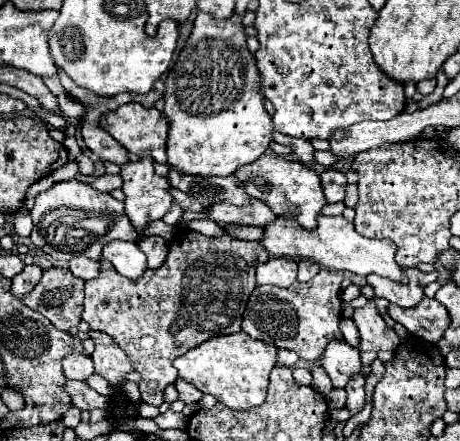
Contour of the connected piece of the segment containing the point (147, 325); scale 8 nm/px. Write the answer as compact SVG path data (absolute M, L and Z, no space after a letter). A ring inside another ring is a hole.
M176 231L174 239L170 241L166 263L158 269L146 269L142 279L138 281L130 281L118 275L112 263L106 263L106 259L102 259L100 275L86 281L82 319L88 321L92 329L106 331L126 351L126 355L130 355L134 371L140 373L138 387L142 401L160 407L164 403L164 389L178 377L172 365L176 357L184 355L186 351L198 347L212 337L240 331L242 313L246 309L250 293L256 287L258 259L270 259L260 241L238 241L230 235L206 237L196 231Z

